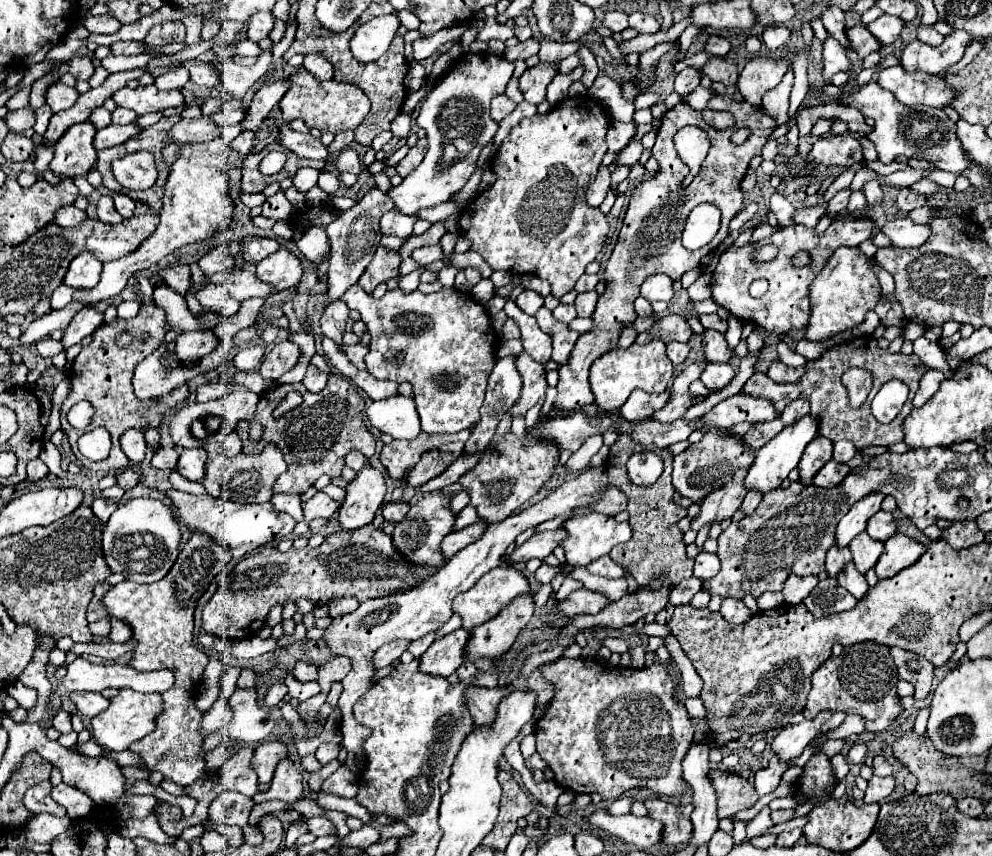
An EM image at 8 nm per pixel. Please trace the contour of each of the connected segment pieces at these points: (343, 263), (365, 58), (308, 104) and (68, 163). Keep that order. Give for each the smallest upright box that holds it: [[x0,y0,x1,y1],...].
[[326,186,390,302],[350,14,400,62],[280,70,370,134],[50,122,96,178]]

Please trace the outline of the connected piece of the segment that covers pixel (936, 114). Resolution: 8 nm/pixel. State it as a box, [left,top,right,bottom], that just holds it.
[828,82,970,174]

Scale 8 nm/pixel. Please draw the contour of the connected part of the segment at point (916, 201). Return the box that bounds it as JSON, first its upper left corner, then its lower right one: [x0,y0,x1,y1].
[896,188,926,212]

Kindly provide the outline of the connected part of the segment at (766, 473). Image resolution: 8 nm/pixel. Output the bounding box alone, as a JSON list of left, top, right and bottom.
[744,416,818,494]

